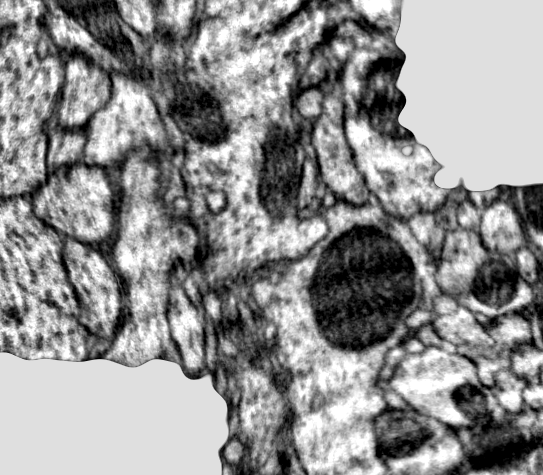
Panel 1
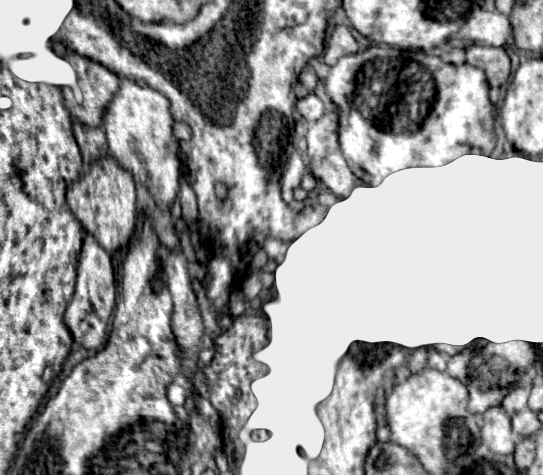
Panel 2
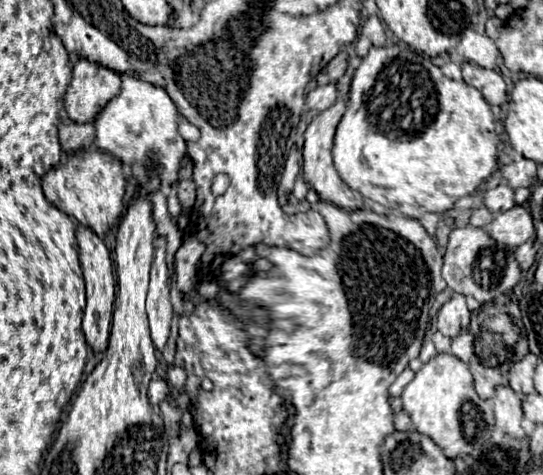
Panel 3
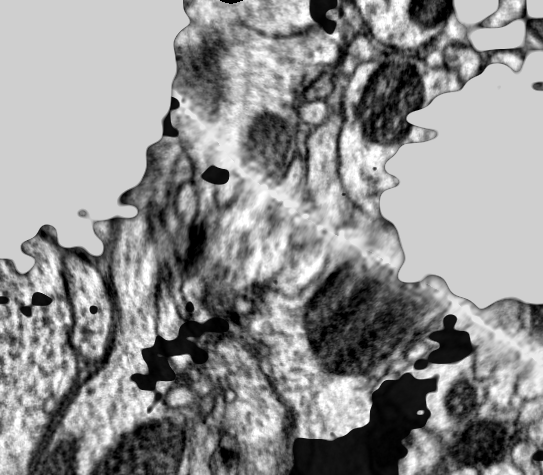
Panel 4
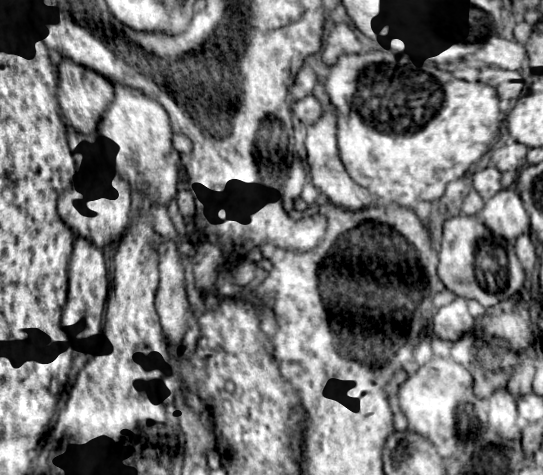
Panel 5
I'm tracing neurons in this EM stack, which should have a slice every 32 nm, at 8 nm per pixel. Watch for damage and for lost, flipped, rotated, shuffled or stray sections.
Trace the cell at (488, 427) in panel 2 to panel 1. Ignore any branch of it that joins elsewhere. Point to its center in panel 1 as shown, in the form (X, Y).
(510, 383)

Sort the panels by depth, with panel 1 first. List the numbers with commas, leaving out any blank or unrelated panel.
1, 4, 3, 5, 2

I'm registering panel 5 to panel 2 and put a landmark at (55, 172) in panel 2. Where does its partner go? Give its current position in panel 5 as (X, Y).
(47, 184)

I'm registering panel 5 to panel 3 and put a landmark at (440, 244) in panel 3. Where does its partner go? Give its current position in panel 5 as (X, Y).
(435, 239)

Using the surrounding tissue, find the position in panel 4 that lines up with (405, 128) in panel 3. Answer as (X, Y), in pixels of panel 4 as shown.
(395, 129)

